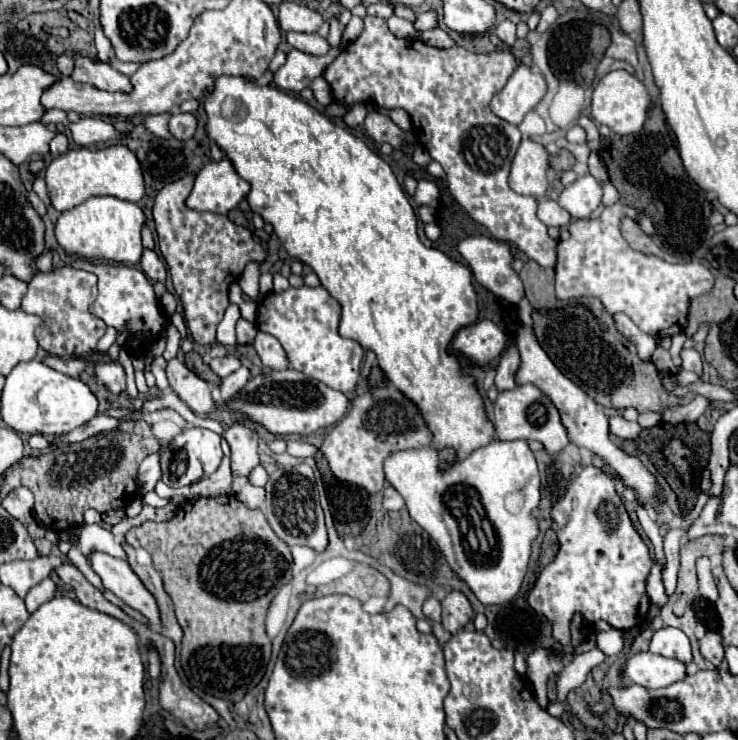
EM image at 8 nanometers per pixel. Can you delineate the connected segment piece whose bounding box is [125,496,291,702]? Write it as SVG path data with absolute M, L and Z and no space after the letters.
M219 496L219 498L197 498L197 500L189 500L185 504L181 504L177 510L175 510L175 516L169 520L169 522L145 522L137 528L131 528L127 534L125 534L125 540L131 544L131 546L143 546L151 558L153 558L153 564L155 568L159 570L159 574L163 576L163 584L165 584L165 592L171 596L173 604L175 604L175 614L177 614L177 620L183 628L183 648L181 648L181 666L183 666L183 672L189 680L191 686L215 696L215 698L223 698L223 700L229 700L229 702L239 702L251 688L255 688L259 684L259 680L263 678L265 674L265 666L269 662L269 656L271 656L271 640L265 632L265 616L267 616L267 610L273 602L273 598L277 596L281 584L287 582L287 568L291 564L291 552L287 548L285 542L281 542L281 538L277 538L277 534L273 534L271 526L267 524L263 512L259 508L247 508L243 502L239 502L235 496Z

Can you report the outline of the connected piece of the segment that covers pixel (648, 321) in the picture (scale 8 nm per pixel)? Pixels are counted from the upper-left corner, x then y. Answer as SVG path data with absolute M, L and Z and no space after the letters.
M613 204L599 218L575 220L569 228L571 238L561 240L557 248L555 294L561 300L595 296L609 314L627 314L639 330L651 336L673 336L683 332L687 324L689 300L713 288L713 274L699 261L669 264L655 256L645 256L629 248L621 236L621 220L625 216L645 216L625 204Z

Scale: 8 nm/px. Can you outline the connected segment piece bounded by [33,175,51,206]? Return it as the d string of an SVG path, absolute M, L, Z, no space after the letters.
M37 175L33 179L33 190L36 194L41 198L41 200L46 204L46 206L50 205L50 198L47 192L47 187L44 179Z

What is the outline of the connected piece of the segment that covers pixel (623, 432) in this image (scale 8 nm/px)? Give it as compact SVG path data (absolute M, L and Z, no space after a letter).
M621 416L609 418L609 424L611 424L611 432L623 440L635 440L641 432L641 426L637 422L627 422Z

